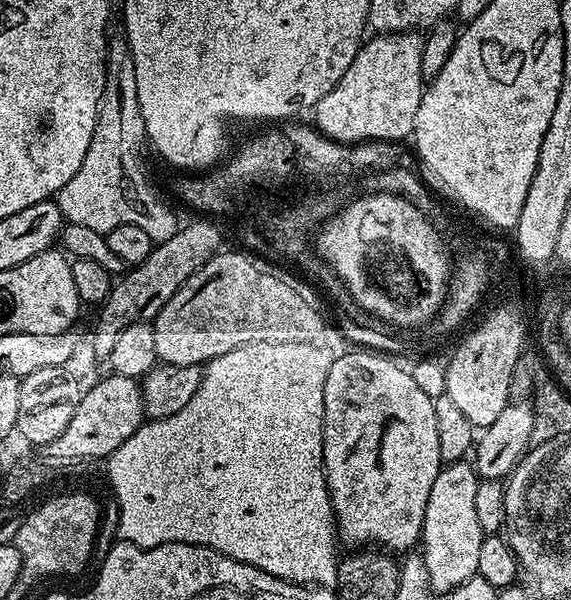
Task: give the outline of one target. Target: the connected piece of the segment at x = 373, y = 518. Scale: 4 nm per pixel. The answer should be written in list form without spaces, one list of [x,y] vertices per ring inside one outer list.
[[[363,348],[350,352],[340,358],[332,357],[329,376],[325,376],[323,471],[335,513],[337,538],[342,545],[344,542],[354,548],[411,552],[423,537],[429,488],[433,488],[433,480],[437,480],[441,469],[433,399],[417,388],[414,373],[410,369],[402,370],[395,363],[398,361]]]

